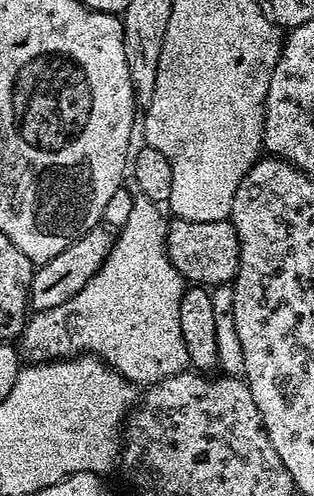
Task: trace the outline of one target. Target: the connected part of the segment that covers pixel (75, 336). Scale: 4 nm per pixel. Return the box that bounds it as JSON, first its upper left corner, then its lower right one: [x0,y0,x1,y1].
[18,199,189,386]

